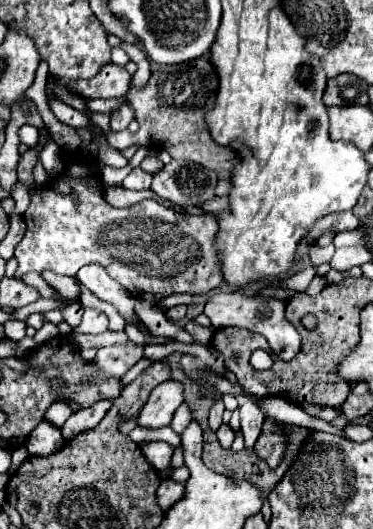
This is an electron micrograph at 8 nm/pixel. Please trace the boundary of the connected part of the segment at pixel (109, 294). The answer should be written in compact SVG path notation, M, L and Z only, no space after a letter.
M88 264L88 266L82 266L76 274L78 282L82 286L86 286L90 292L94 292L98 298L110 302L118 312L120 316L126 320L126 324L132 324L136 326L138 330L150 334L148 326L142 324L138 318L136 318L136 312L134 312L134 296L128 294L128 290L124 290L116 280L112 280L106 270L100 266L100 264Z

